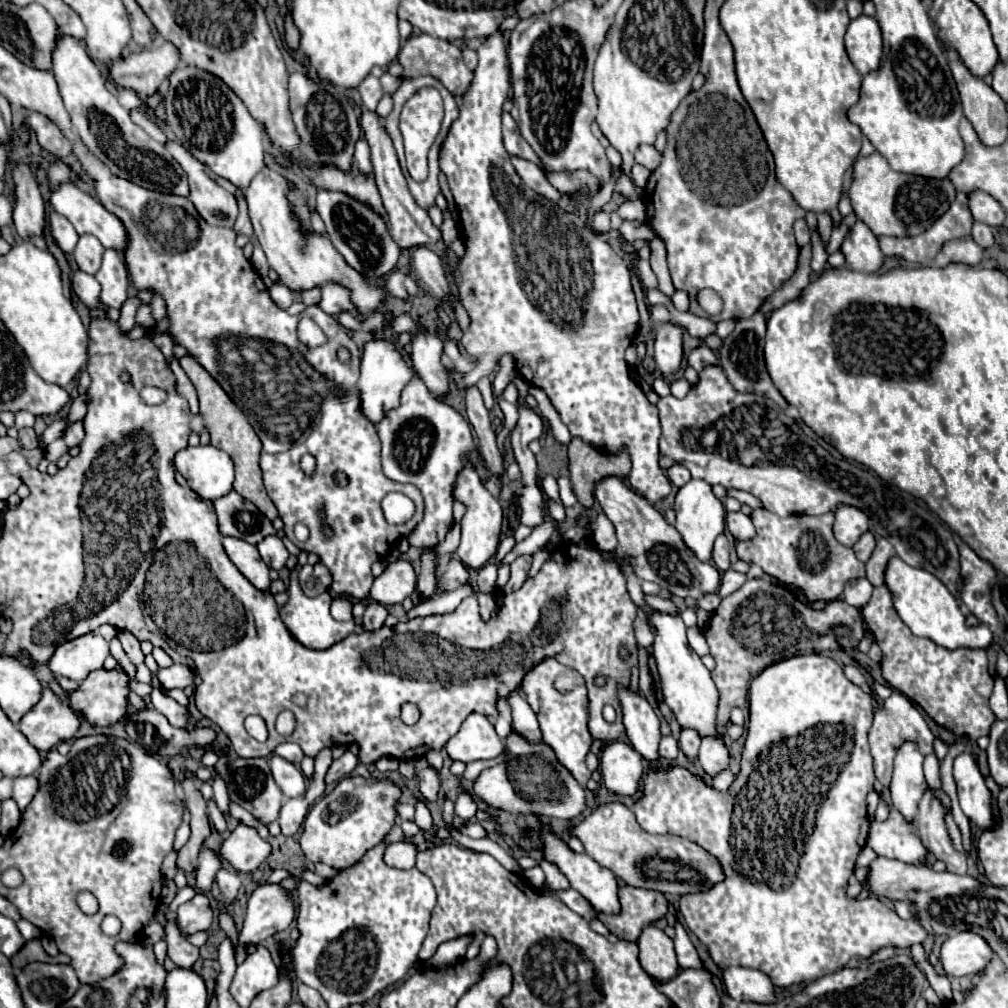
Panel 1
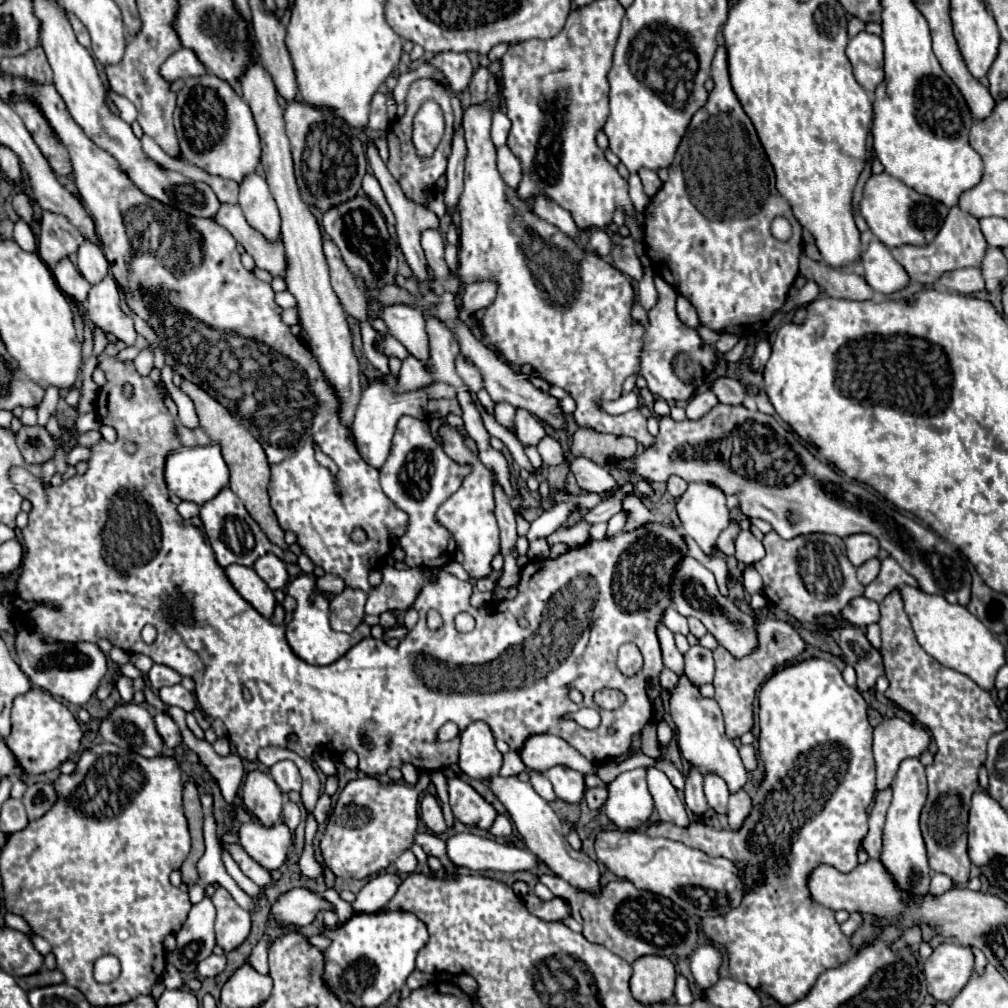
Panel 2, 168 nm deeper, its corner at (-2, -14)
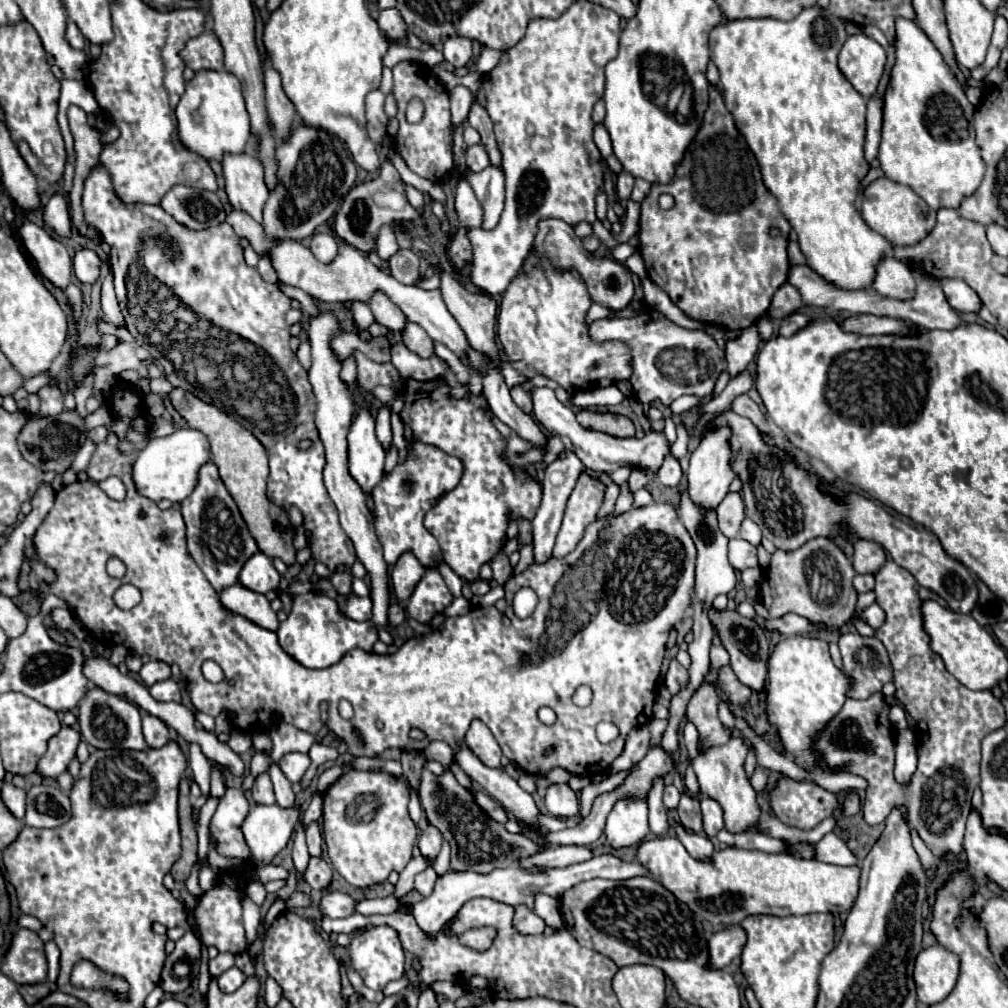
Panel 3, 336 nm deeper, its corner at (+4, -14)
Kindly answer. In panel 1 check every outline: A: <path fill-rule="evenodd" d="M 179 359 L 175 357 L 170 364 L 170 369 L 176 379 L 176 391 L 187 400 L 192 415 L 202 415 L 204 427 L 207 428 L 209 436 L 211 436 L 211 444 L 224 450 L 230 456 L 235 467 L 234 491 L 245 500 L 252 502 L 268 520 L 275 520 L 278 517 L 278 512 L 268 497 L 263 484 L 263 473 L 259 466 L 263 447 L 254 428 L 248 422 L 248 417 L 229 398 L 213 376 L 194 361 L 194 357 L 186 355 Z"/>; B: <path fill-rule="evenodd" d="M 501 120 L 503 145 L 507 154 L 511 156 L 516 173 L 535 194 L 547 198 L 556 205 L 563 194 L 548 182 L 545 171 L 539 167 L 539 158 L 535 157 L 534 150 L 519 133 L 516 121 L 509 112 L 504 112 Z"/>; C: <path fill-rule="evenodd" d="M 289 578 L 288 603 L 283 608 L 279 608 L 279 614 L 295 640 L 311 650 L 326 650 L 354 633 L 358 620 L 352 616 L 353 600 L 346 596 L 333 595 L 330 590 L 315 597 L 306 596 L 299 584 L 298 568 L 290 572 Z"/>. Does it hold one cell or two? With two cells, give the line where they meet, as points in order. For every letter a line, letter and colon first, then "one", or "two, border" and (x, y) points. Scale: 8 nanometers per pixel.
A: two, border (178, 360), (178, 364), (195, 389), (199, 413)
B: two, border (511, 157), (521, 157), (538, 165)
C: two, border (333, 595), (330, 602), (330, 614), (338, 620), (353, 618)

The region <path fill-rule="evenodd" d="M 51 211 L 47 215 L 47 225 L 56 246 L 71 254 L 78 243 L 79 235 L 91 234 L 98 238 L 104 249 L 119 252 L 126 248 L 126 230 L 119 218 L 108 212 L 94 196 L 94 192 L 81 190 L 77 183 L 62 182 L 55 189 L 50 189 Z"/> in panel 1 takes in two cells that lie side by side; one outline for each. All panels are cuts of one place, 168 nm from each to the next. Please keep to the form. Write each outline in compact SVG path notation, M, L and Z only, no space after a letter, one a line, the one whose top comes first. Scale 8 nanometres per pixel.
M62 182L55 189L50 189L51 209L64 216L72 223L79 235L91 234L98 238L104 249L113 249L119 252L126 248L126 230L119 218L108 212L94 196L94 192L81 190L77 183Z
M51 209L47 215L47 225L56 246L65 255L73 253L76 243L78 243L79 234L76 233L72 223Z

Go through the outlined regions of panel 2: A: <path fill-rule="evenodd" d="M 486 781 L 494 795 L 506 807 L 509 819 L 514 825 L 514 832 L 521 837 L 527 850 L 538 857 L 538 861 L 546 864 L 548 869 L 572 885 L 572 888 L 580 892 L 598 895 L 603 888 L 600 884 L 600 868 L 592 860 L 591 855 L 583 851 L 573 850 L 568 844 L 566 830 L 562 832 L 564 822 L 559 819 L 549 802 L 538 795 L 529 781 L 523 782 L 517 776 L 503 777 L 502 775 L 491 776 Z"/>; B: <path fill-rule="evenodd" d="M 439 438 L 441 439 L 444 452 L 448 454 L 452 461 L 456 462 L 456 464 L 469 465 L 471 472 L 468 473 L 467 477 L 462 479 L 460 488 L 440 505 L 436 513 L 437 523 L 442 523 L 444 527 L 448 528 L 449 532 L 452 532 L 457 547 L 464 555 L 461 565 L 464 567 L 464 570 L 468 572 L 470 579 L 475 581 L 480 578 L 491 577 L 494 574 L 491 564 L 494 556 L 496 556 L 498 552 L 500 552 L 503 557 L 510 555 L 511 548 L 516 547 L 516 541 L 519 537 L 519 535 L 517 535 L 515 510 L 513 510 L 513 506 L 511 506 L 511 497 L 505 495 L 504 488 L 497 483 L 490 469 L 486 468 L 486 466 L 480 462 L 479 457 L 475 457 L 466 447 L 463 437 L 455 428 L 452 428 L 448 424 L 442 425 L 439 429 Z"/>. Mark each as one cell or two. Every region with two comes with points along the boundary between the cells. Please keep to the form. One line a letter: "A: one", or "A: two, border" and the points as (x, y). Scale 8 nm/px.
A: one
B: two, border (493, 477), (493, 511), (499, 529), (499, 551)

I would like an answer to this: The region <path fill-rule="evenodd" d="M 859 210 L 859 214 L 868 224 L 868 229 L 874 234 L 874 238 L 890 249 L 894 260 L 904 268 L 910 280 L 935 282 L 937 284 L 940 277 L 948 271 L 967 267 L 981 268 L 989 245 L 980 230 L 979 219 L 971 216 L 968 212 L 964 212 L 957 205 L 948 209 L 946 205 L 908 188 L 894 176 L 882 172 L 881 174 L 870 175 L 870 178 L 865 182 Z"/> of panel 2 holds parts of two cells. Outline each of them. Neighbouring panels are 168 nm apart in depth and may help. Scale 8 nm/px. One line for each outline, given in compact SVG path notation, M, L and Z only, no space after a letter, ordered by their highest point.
M887 172L870 175L863 188L859 210L874 238L888 249L930 244L942 228L949 211L946 205L908 188Z
M956 205L949 209L942 228L930 244L897 246L897 248L890 249L890 253L894 260L904 268L910 280L937 284L940 277L948 271L967 267L981 268L987 246L989 245L980 230L979 219Z

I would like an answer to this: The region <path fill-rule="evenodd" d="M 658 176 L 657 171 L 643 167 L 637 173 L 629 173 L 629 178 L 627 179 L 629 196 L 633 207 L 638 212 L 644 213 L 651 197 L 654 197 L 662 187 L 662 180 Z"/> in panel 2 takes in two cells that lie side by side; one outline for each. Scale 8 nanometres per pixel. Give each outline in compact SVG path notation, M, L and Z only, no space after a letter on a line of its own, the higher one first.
M640 168L638 176L641 178L644 192L648 197L654 197L656 192L662 187L662 180L658 178L657 171L650 170L650 168Z
M629 173L627 182L633 207L636 208L638 212L644 213L646 205L650 202L651 197L648 197L644 192L641 178L638 176L638 173Z

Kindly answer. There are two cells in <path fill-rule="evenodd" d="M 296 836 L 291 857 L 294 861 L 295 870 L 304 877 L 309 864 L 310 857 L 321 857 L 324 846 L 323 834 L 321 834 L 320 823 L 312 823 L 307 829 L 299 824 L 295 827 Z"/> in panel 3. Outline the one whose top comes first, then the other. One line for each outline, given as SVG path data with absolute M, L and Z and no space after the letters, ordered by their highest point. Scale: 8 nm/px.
M312 823L305 829L305 839L307 842L308 852L311 857L321 857L324 846L323 834L321 834L320 823Z
M299 824L295 827L296 836L294 838L294 846L291 850L291 857L294 861L295 870L304 877L309 864L311 854L308 852L307 842L305 839L305 829Z

